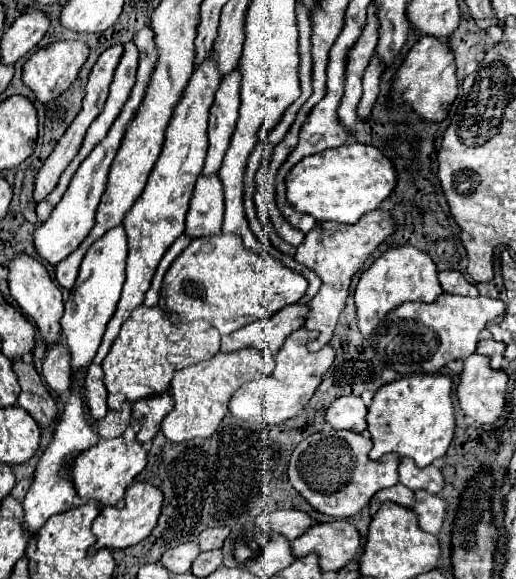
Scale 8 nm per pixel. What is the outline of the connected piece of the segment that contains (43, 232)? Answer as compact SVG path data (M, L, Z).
M149 25L143 27L133 37L133 41L135 41L135 45L139 49L139 71L137 71L137 83L135 83L135 87L131 91L129 101L125 103L121 115L115 119L115 123L109 129L107 137L91 151L91 155L77 169L69 189L65 191L65 197L53 209L49 221L39 225L37 231L33 233L37 253L41 255L41 259L45 259L51 265L57 265L65 257L69 257L79 247L79 243L87 237L87 233L93 229L95 211L97 211L97 205L99 205L99 201L101 201L101 197L105 193L105 185L107 185L107 177L109 177L109 165L113 165L113 157L117 155L117 149L121 145L121 137L125 137L125 129L129 127L129 121L133 121L133 113L137 113L137 105L141 105L141 97L145 97L145 85L149 85L149 77L153 75L153 61L157 61L157 47L153 45L153 29L149 29Z

